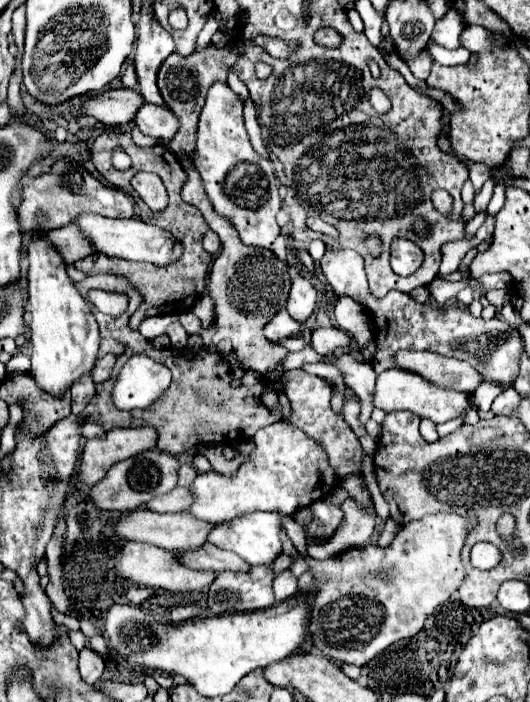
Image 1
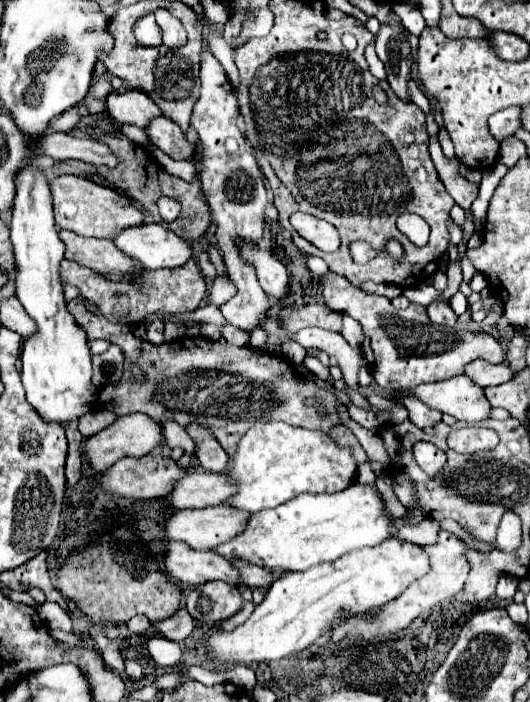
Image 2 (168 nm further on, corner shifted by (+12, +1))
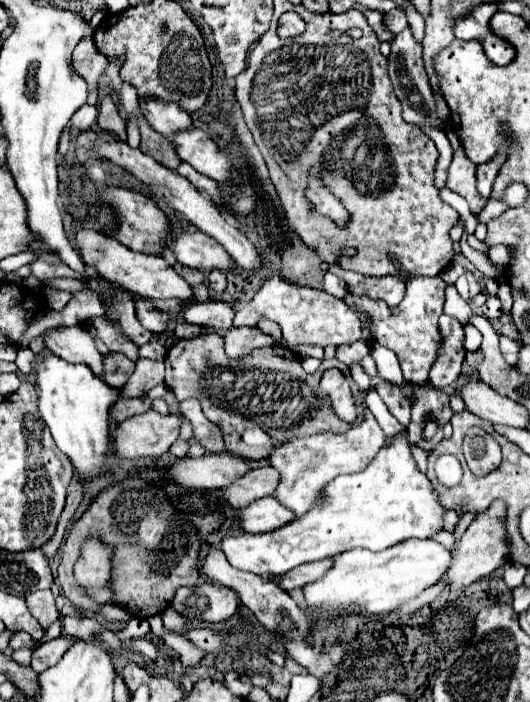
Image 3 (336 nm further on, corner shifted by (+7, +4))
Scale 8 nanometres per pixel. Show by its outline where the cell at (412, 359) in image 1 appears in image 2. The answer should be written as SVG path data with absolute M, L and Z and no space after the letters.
M476 359L464 367L464 375L468 375L476 385L480 387L490 387L490 385L500 385L512 379L512 371L506 365L490 365L482 359Z

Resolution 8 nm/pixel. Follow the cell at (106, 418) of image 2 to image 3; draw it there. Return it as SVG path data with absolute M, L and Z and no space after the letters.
M143 396L143 398L137 398L137 400L125 400L125 398L119 398L115 402L115 406L111 408L111 416L115 422L123 422L135 414L143 414L151 410L151 398L149 396Z

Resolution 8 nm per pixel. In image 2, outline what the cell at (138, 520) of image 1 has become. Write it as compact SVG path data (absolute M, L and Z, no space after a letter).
M216 505L216 507L202 507L202 509L182 509L176 511L164 525L164 539L168 541L182 541L188 543L194 551L204 551L204 549L214 549L216 545L232 539L238 535L246 523L248 515L244 511L236 511L226 505Z

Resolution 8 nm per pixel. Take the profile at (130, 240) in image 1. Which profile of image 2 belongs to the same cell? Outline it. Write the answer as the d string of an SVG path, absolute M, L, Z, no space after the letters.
M142 223L140 227L118 231L112 241L144 269L180 267L192 257L192 247L158 223Z

